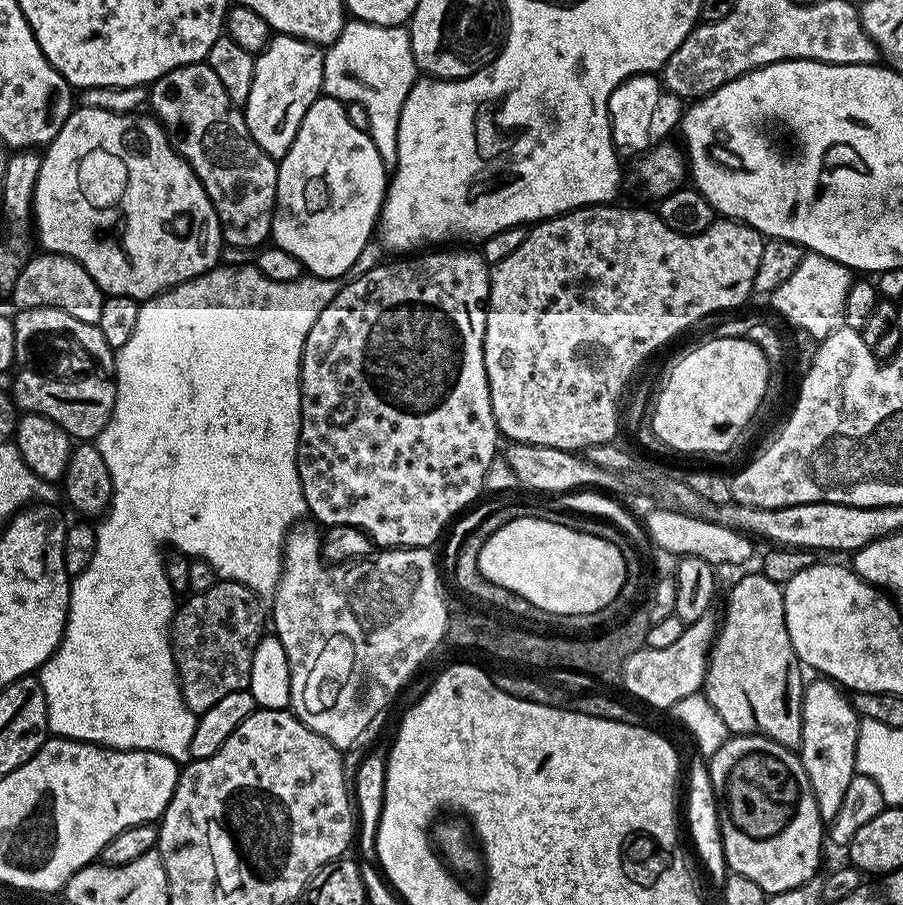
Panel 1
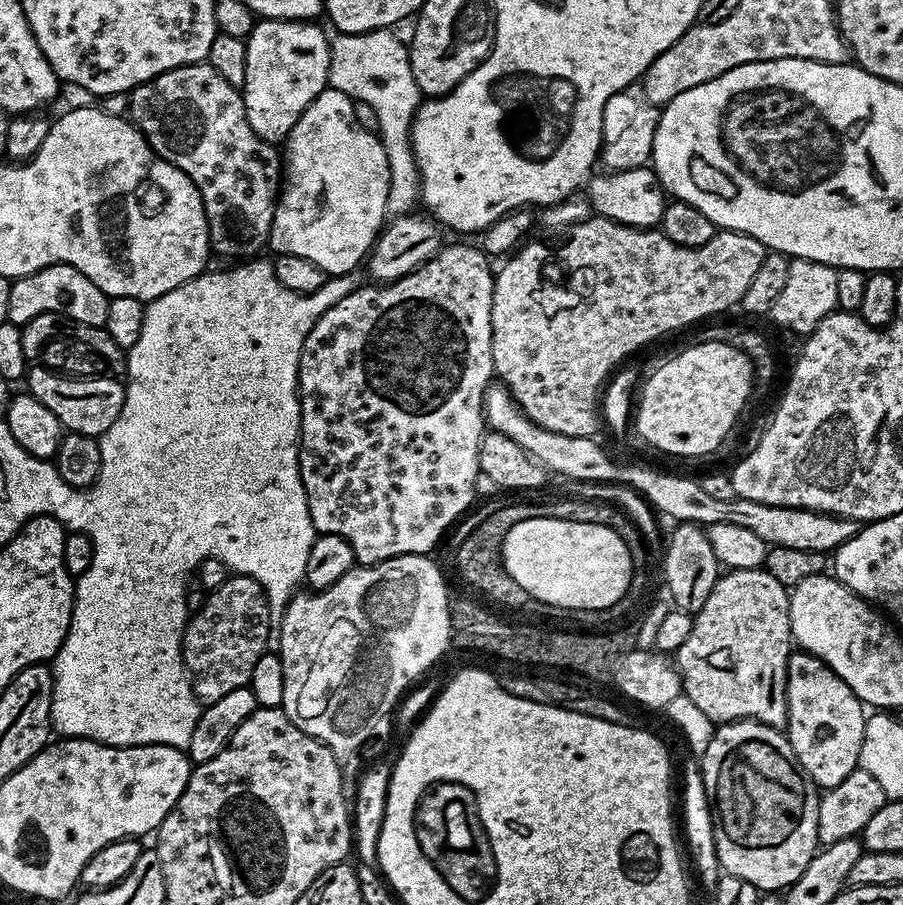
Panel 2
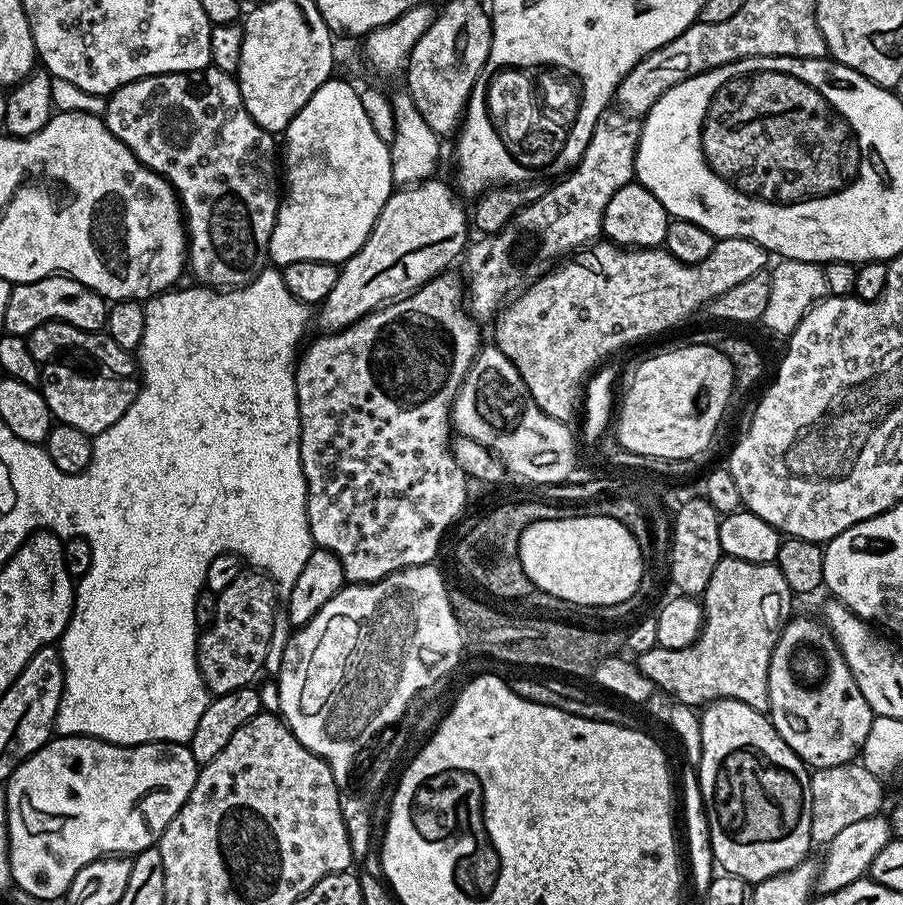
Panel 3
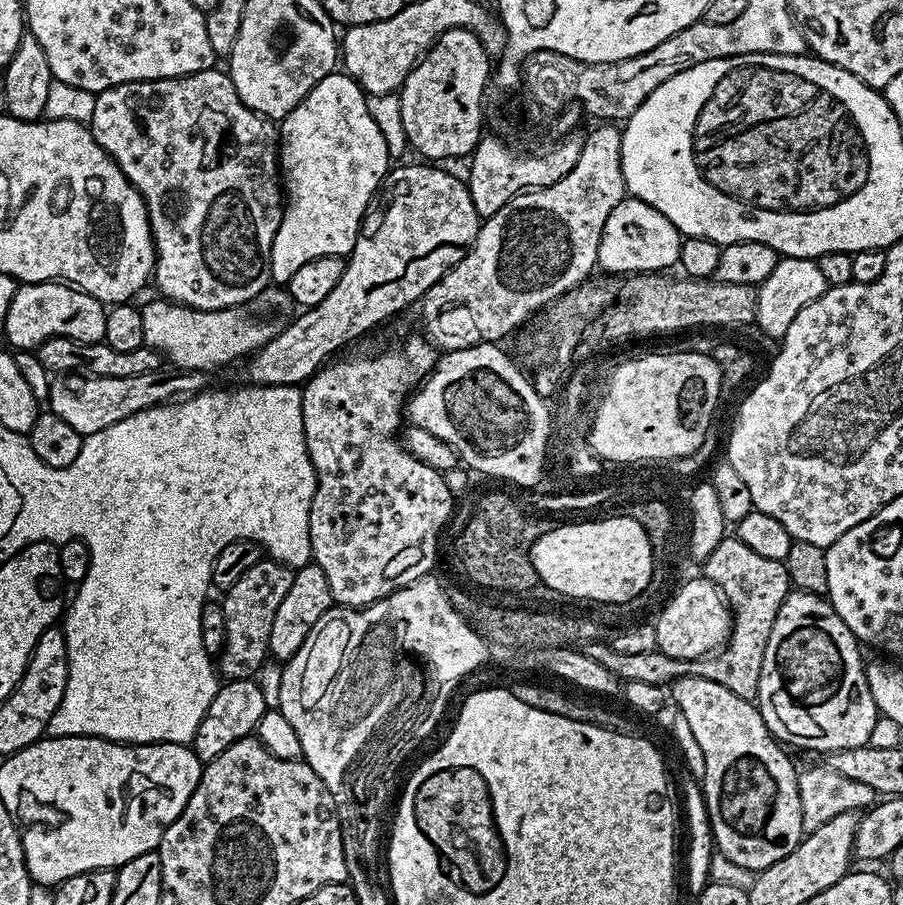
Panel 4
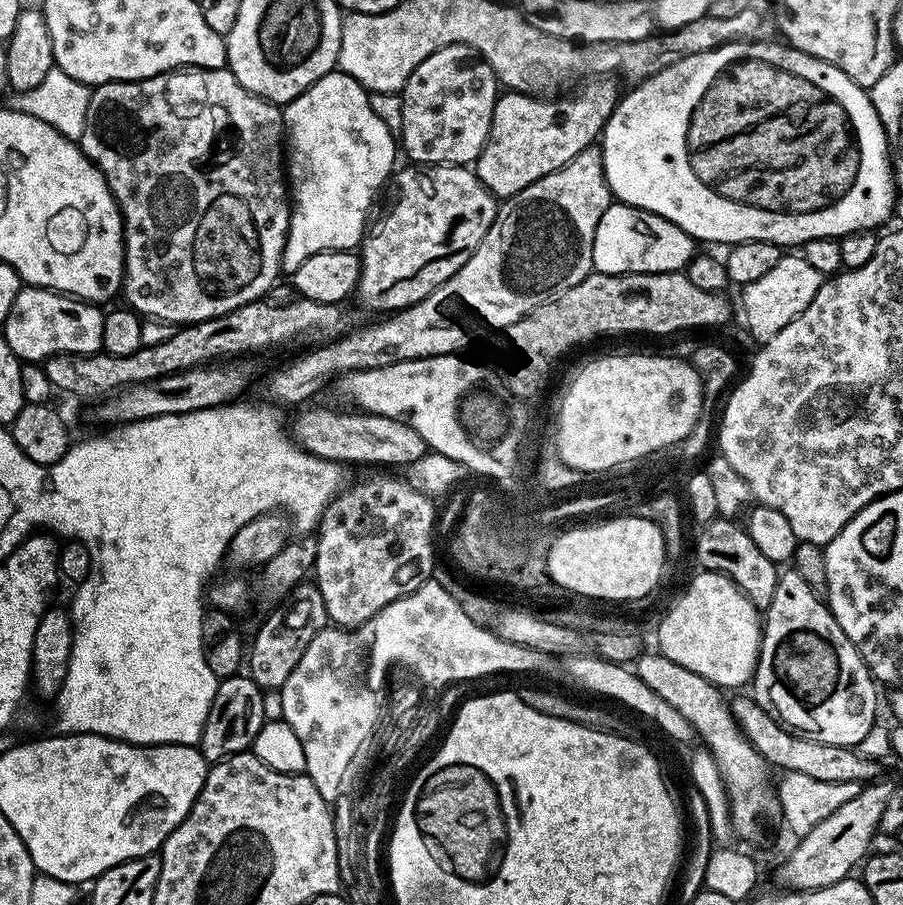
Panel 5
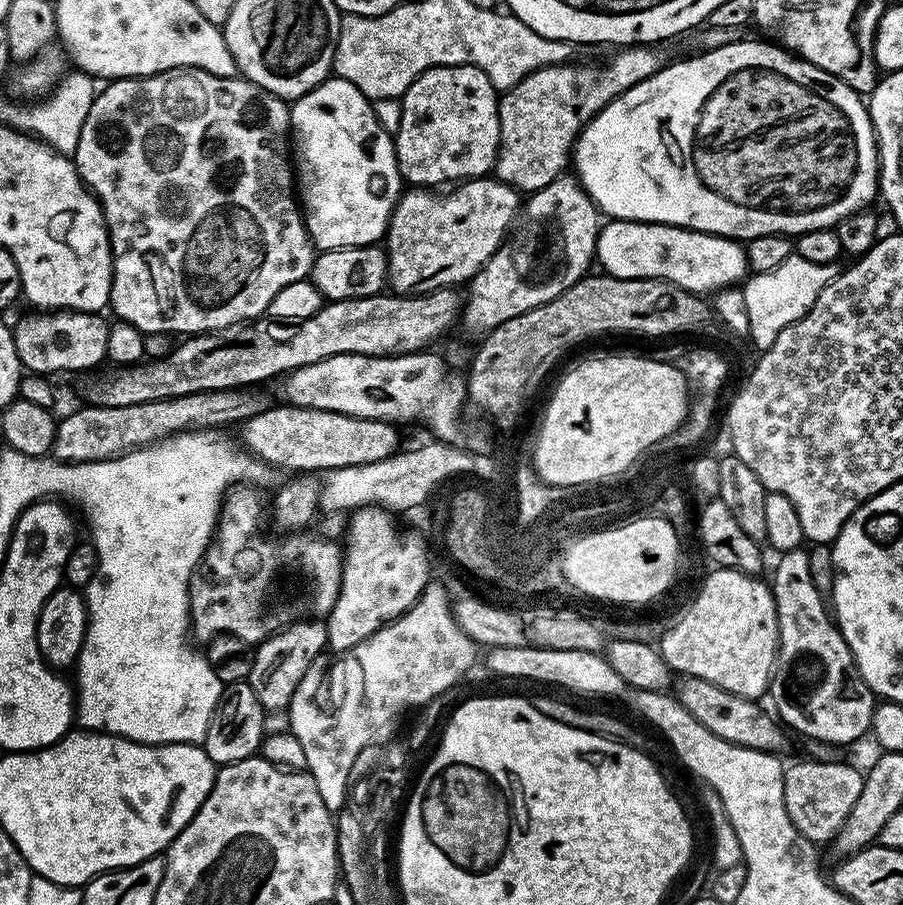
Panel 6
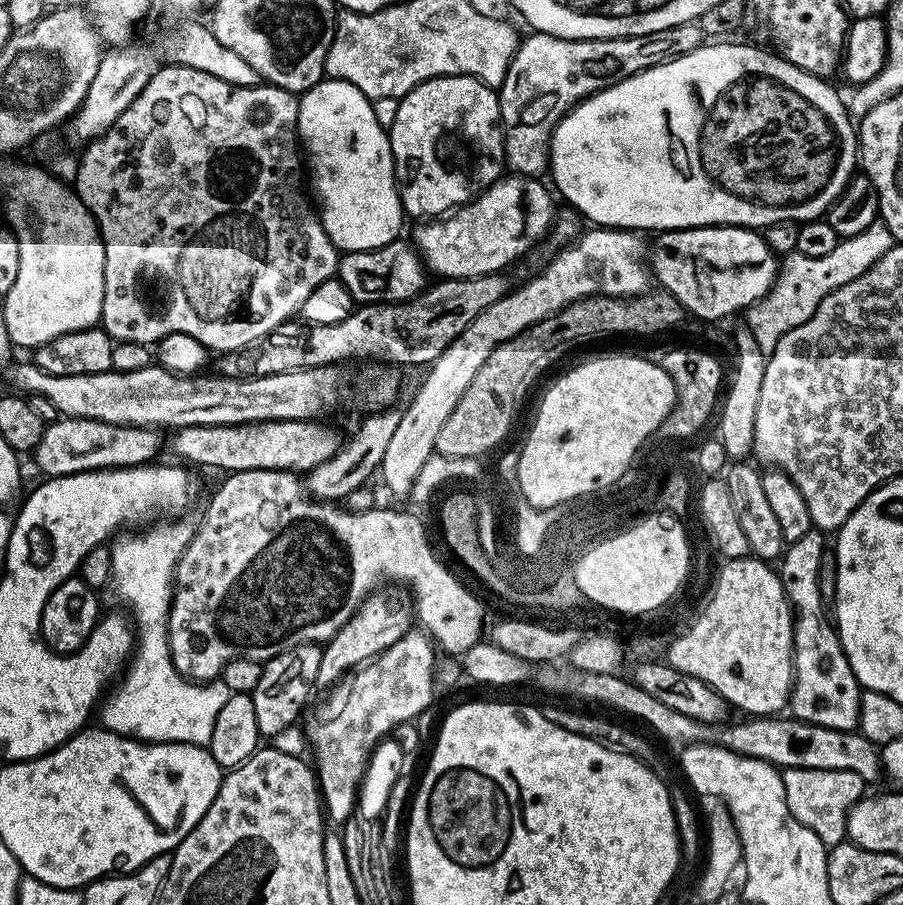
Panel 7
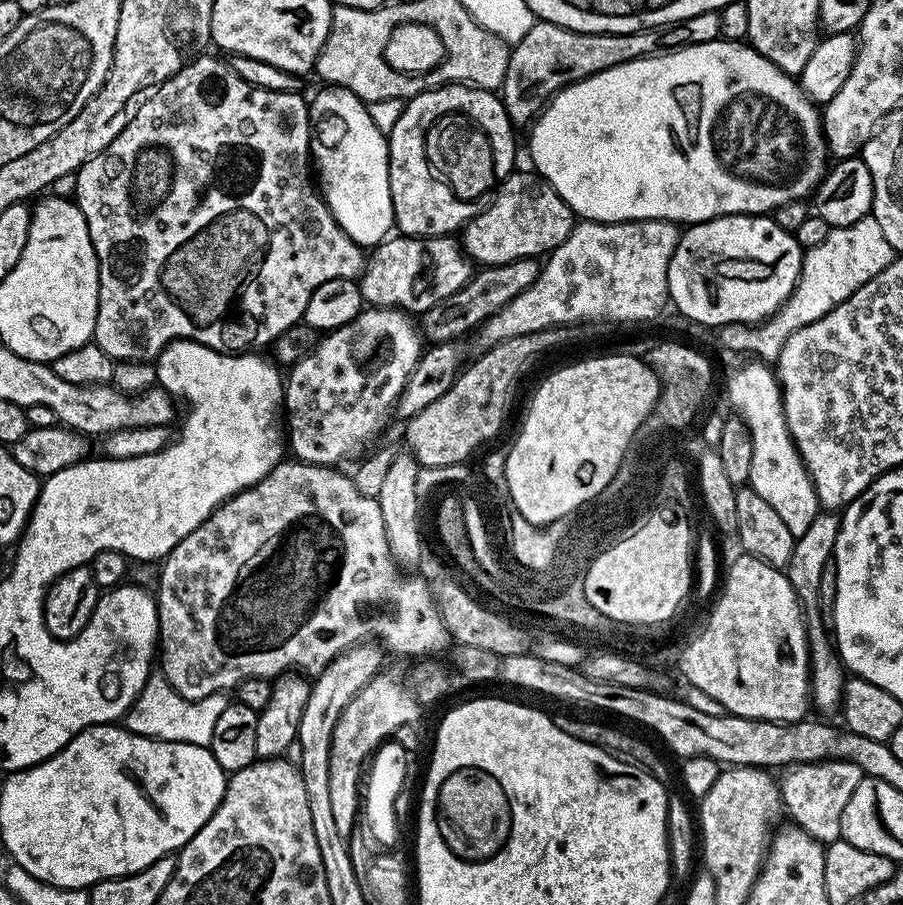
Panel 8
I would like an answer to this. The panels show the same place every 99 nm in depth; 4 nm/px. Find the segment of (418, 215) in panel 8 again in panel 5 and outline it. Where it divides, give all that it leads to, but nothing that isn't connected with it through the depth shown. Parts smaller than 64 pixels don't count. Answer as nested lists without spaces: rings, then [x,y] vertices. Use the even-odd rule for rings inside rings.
[[[464,44],[450,46],[430,54],[426,62],[422,62],[408,75],[402,89],[402,152],[409,156],[416,166],[435,166],[437,164],[458,164],[461,166],[475,165],[482,154],[490,134],[490,122],[494,114],[494,106],[498,99],[498,81],[490,66],[476,62],[471,68],[464,64],[470,57],[470,50]]]

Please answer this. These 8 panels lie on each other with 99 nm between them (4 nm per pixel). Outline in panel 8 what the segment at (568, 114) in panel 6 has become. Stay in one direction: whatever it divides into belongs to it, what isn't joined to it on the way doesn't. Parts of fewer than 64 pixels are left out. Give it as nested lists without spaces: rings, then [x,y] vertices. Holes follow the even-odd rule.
[[[719,11],[703,12],[694,18],[657,28],[643,28],[630,34],[609,32],[575,32],[545,20],[533,23],[532,28],[508,53],[508,69],[502,85],[502,99],[513,125],[531,125],[544,111],[556,93],[567,88],[570,81],[584,80],[595,72],[638,60],[642,56],[663,53],[665,50],[689,48],[721,39]]]

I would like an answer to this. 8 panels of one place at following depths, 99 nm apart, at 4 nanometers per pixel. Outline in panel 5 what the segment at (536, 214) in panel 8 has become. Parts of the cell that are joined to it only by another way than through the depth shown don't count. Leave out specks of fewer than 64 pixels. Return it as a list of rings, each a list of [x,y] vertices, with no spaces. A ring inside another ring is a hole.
[[[437,164],[435,166],[407,166],[395,173],[390,180],[390,188],[396,191],[396,201],[392,209],[367,229],[358,248],[360,257],[360,282],[358,297],[364,308],[380,314],[395,314],[424,300],[442,282],[446,282],[478,250],[478,242],[486,238],[486,230],[496,217],[497,197],[486,190],[471,167],[458,164]]]

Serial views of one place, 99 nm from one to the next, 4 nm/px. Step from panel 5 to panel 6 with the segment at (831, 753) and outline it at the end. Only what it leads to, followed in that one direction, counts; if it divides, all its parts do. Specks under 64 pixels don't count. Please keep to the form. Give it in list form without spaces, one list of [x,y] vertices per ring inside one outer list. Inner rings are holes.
[[[697,676],[679,677],[673,685],[672,694],[700,725],[706,726],[712,734],[728,742],[777,754],[782,752],[781,749],[786,744],[779,721],[770,712],[768,714],[762,710],[757,701],[748,700]]]

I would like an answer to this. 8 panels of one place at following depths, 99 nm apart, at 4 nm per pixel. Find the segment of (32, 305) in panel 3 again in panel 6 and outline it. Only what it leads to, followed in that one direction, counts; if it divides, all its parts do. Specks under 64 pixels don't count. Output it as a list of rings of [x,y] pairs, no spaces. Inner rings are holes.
[[[32,310],[29,316],[14,324],[12,337],[18,350],[21,365],[32,374],[53,374],[52,372],[84,372],[87,368],[99,369],[106,360],[106,334],[109,321],[95,312],[69,312],[67,310]]]

